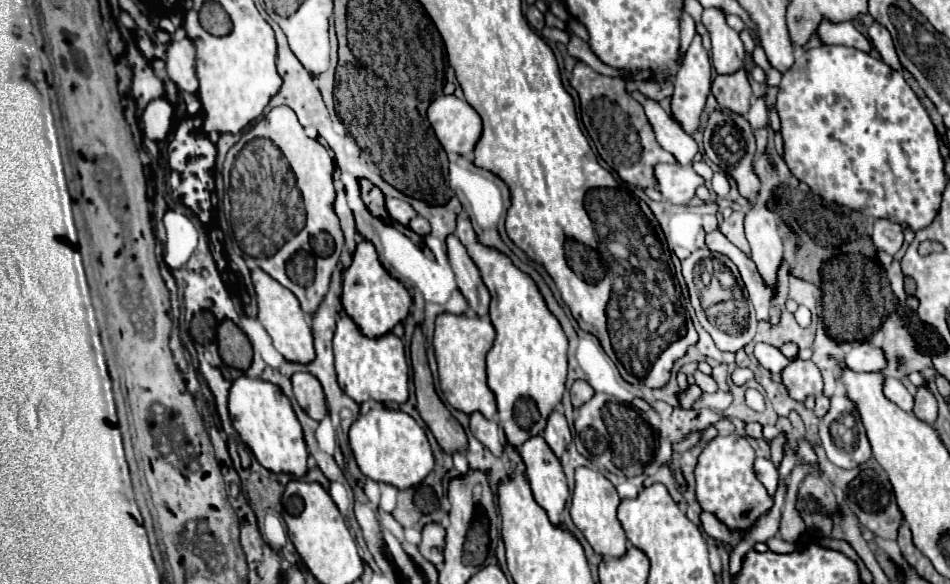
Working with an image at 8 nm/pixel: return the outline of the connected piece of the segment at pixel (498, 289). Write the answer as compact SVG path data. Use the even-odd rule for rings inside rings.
M458 217L456 235L466 245L484 285L492 295L490 319L496 329L496 341L486 359L488 387L496 395L500 427L506 443L518 449L530 437L542 435L548 415L562 401L568 369L568 339L558 319L548 311L532 279L518 271L504 253L480 245L468 219ZM530 399L534 403L530 403Z

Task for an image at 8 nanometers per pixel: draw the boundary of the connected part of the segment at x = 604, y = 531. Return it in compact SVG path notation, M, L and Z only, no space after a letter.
M588 467L576 469L576 487L572 493L570 515L574 525L582 531L586 541L592 545L592 549L604 557L622 557L626 553L626 535L616 519L618 505L620 505L620 497L614 485L602 473L592 471Z

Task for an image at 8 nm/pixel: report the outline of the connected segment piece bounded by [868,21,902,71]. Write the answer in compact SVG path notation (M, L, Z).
M874 21L874 23L868 27L868 37L870 37L870 41L874 43L874 47L880 51L882 61L884 61L886 65L890 65L892 69L900 71L902 65L900 65L900 61L898 61L898 55L896 55L894 45L892 45L892 37L890 37L890 33L886 31L886 27L882 27L880 23Z

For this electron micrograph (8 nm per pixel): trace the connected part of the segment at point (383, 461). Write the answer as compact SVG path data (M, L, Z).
M383 403L360 415L350 427L350 447L360 471L378 483L410 489L418 485L434 467L430 443L422 427L401 410L389 409Z

